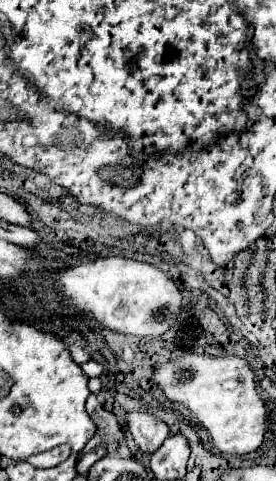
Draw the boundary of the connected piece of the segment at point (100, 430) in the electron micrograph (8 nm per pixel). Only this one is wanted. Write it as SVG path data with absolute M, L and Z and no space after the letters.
M91 394L91 396L87 398L87 412L89 412L91 420L95 422L97 432L95 432L95 436L91 438L91 442L80 452L81 454L89 452L89 450L95 448L97 444L111 444L111 442L119 444L119 442L123 440L123 432L121 432L121 428L119 428L119 424L117 424L115 414L113 414L113 412L107 412L107 410L103 408L103 404L97 400L95 394Z

